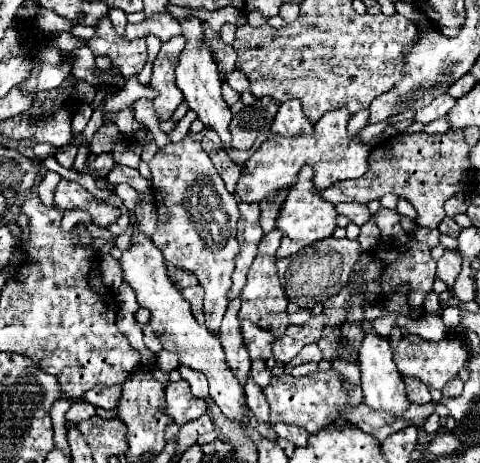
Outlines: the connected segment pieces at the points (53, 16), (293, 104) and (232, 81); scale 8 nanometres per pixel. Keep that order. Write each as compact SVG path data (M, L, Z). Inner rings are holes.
M39 9L39 19L37 19L37 27L45 33L59 33L59 31L71 31L75 25L69 23L67 19L61 19L57 13L47 11L47 9Z
M291 99L291 101L281 103L271 131L279 133L279 135L301 135L301 133L311 135L313 133L313 123L301 111L299 99Z
M235 69L231 75L227 75L227 83L229 83L237 93L249 91L249 79L245 79L245 75L243 75L239 69Z

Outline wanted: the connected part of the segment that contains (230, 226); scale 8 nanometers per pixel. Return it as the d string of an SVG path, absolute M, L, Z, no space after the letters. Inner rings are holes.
M189 131L187 137L181 143L169 143L163 149L155 153L155 157L149 161L151 169L151 191L155 197L155 205L159 211L159 223L157 231L151 237L157 247L163 249L165 259L181 269L191 269L199 285L205 289L205 327L209 327L211 333L219 333L219 325L223 319L223 313L227 309L227 291L231 287L231 273L233 273L233 259L239 251L239 243L235 239L237 231L237 219L239 219L239 209L237 209L237 199L229 195L221 175L217 173L215 165L211 163L209 155L205 155L203 147L199 141L193 139L193 133Z

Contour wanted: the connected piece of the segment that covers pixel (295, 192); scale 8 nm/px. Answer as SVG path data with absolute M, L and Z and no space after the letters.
M303 167L301 173L297 175L297 181L289 187L289 193L281 205L281 211L275 219L275 227L283 233L281 237L281 247L277 249L277 257L289 257L295 255L297 251L301 251L303 247L307 247L309 243L317 241L317 239L325 239L331 237L335 231L335 207L333 203L323 201L319 195L313 193L313 169L311 167Z

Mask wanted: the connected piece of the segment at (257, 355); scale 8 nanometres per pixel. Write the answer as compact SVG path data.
M243 321L241 335L243 335L243 343L249 351L251 361L255 361L255 359L267 361L271 357L271 343L275 341L275 337L269 335L269 331L261 331L261 327L257 327L249 321Z

